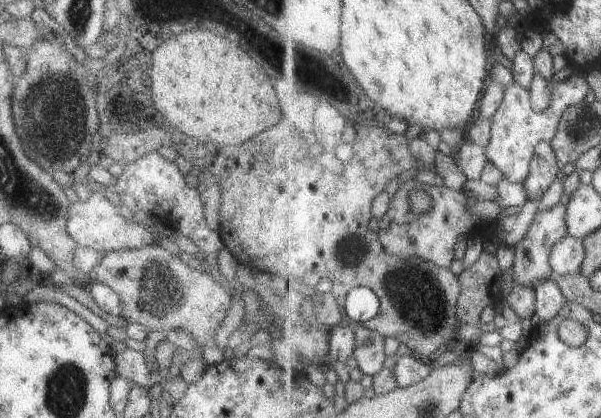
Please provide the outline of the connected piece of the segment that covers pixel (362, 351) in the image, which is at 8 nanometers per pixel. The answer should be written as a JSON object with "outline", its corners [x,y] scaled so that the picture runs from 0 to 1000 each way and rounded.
{"outline":[[[597,785],[592,797],[596,828],[589,854],[592,854],[602,890],[622,902],[641,880],[644,804],[637,804],[634,794],[617,785]]]}

